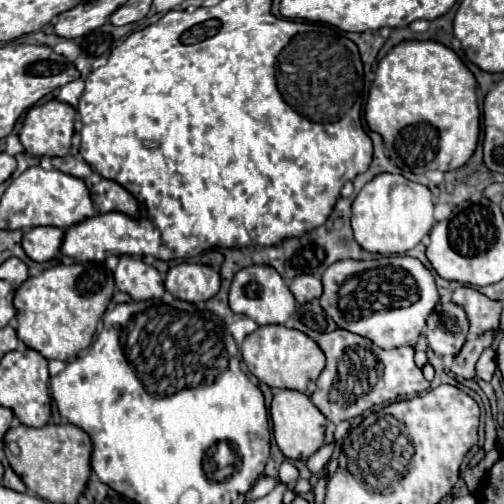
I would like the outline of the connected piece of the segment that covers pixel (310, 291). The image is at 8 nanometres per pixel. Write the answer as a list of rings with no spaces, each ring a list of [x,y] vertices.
[[[299,275],[297,279],[291,281],[289,285],[291,293],[295,295],[297,303],[311,303],[313,299],[319,299],[321,293],[323,293],[323,287],[321,287],[321,281],[313,275]]]

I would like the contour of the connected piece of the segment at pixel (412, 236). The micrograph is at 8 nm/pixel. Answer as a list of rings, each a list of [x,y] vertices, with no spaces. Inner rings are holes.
[[[381,173],[371,179],[353,201],[351,207],[351,225],[355,241],[379,255],[403,255],[413,249],[435,225],[433,217],[433,195],[421,185],[405,179],[403,175]]]

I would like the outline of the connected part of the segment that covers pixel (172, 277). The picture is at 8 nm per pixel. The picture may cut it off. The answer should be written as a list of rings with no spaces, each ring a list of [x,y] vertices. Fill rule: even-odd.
[[[179,263],[169,269],[165,277],[165,289],[177,297],[185,299],[187,303],[209,301],[217,295],[221,285],[217,269],[209,265],[195,265],[195,263]]]

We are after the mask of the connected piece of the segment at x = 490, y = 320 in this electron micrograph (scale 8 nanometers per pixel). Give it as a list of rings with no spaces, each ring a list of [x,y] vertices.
[[[459,287],[453,293],[453,303],[463,307],[463,311],[469,315],[471,333],[481,335],[489,329],[499,327],[499,315],[501,315],[499,301],[491,301],[471,287]]]

